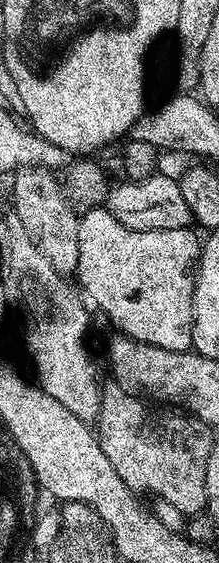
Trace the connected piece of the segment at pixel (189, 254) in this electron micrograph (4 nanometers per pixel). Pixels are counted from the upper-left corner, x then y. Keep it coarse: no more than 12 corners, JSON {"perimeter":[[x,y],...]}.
{"perimeter":[[81,213],[77,283],[133,340],[192,348],[200,236]]}

